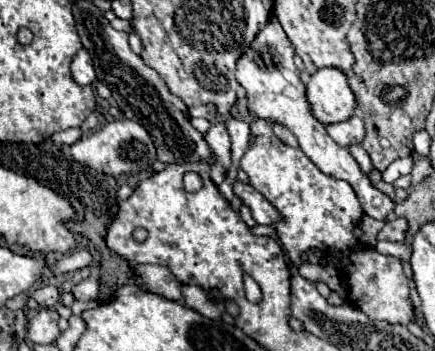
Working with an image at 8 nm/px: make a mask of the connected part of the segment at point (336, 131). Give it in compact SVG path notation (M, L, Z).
M359 114L351 116L345 122L337 122L337 124L329 124L327 126L327 134L341 146L351 146L351 144L361 144L365 138L365 126L363 126L363 118Z

